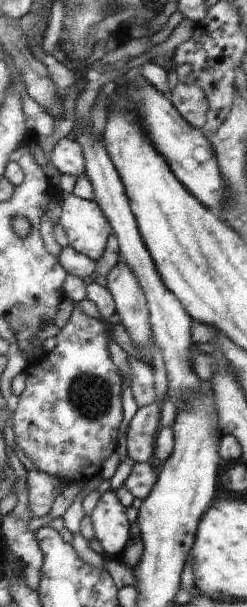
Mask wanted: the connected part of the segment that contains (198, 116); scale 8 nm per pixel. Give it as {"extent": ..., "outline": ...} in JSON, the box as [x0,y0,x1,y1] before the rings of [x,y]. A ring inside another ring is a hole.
{"extent":[170,82,207,128],"outline":[[[179,82],[170,94],[171,103],[174,104],[184,120],[196,128],[202,128],[205,125],[207,98],[205,92],[197,84]]]}

